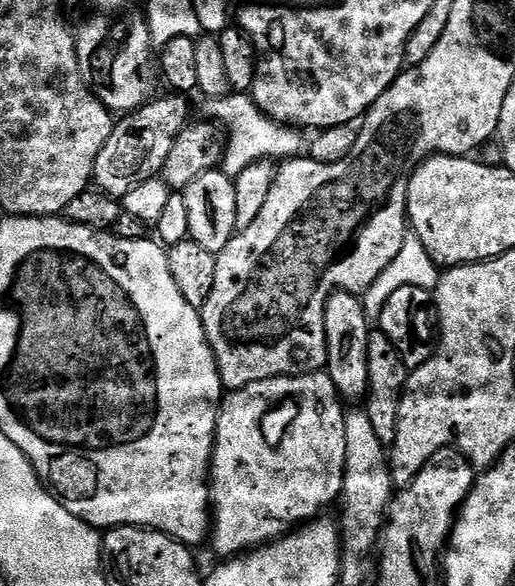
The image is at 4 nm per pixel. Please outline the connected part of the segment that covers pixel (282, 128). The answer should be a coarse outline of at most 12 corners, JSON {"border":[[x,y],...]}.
{"border":[[235,92],[206,106],[228,129],[222,163],[235,179],[262,158],[303,153],[299,129]]}

